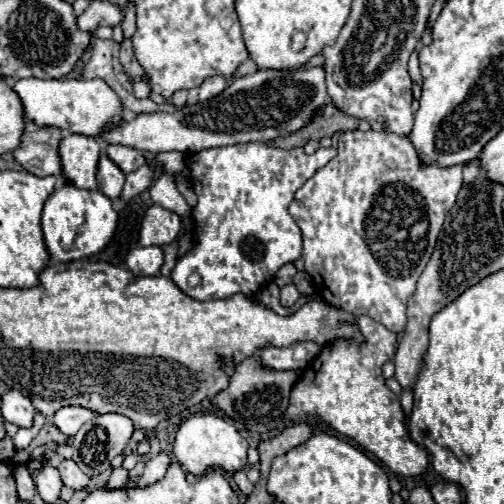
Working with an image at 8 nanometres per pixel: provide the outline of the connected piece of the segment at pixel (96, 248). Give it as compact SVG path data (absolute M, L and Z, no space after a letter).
M66 183L64 187L56 189L42 213L42 231L44 231L44 241L50 257L54 261L76 261L76 259L86 259L92 255L98 255L112 239L114 231L118 227L118 213L112 207L112 201L98 189L78 189L72 183Z

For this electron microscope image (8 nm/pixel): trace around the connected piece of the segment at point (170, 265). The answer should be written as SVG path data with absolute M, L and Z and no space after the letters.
M174 241L174 243L168 243L168 245L164 245L162 247L164 249L164 265L162 265L162 275L164 277L170 277L170 273L172 273L172 269L174 269L174 265L176 265L176 255L178 255L178 241Z

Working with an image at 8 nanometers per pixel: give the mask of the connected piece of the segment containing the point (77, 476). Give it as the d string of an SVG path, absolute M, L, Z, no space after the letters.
M64 459L60 465L58 465L58 471L60 471L60 477L62 477L62 483L66 487L70 487L72 491L80 491L88 485L90 477L86 473L80 471L80 467L72 461L72 459Z

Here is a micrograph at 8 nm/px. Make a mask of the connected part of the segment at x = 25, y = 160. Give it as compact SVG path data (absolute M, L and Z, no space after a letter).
M28 121L26 131L22 135L22 145L14 151L14 159L32 175L48 177L60 175L60 155L58 143L62 135L56 127L36 127L36 123Z

